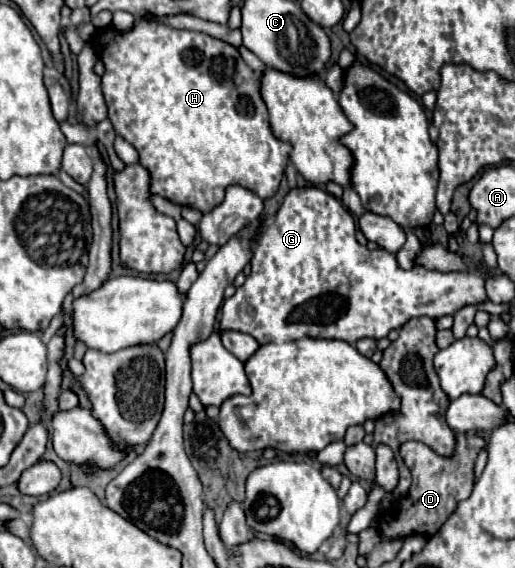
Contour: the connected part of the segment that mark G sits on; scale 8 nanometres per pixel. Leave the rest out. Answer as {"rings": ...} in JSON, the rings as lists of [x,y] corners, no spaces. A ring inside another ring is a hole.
{"rings":[[[317,187],[291,189],[277,215],[265,225],[261,239],[253,251],[251,273],[241,287],[237,287],[231,299],[221,307],[221,329],[233,329],[257,339],[259,345],[283,343],[301,337],[311,339],[337,339],[355,345],[359,339],[381,339],[389,331],[399,329],[407,319],[453,315],[465,305],[485,303],[485,279],[473,273],[439,273],[425,267],[413,267],[409,271],[397,265],[397,259],[389,251],[369,251],[355,239],[355,221],[349,209],[327,191]]]}

